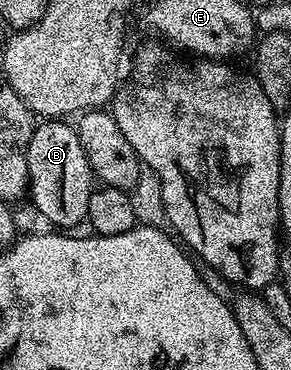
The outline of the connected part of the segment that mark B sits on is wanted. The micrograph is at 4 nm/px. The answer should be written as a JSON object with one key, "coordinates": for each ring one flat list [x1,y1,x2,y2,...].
{"coordinates":[[60,119,37,124,28,148,28,193,32,205,49,221,49,226,71,230,71,225,84,225,94,188,92,168,80,142,79,132]]}

